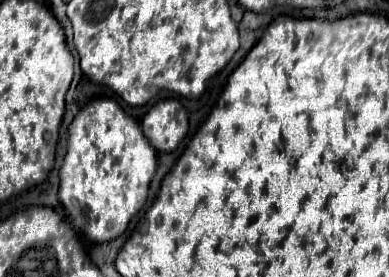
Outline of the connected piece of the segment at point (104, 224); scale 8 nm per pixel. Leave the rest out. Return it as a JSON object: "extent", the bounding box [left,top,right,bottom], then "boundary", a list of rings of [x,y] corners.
{"extent":[59,99,157,243],"boundary":[[[93,99],[75,115],[67,131],[67,149],[63,165],[59,169],[59,201],[67,213],[67,219],[73,223],[73,227],[77,227],[79,233],[83,233],[93,243],[113,241],[127,229],[129,221],[145,205],[149,183],[155,169],[157,151],[153,149],[149,139],[145,139],[139,123],[129,113],[125,113],[115,99]]]}

